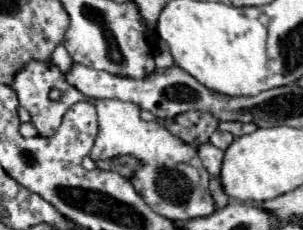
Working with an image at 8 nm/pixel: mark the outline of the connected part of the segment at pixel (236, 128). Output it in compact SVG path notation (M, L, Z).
M220 122L218 130L222 132L230 132L234 138L240 138L244 134L250 134L254 132L258 126L256 124L242 124L242 122Z

